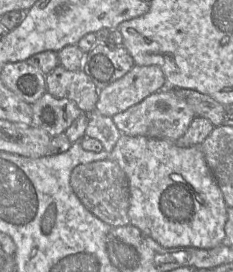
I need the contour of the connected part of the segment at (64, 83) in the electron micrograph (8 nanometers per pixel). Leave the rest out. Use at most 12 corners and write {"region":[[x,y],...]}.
{"region":[[56,66],[46,76],[54,97],[96,109],[99,89],[83,69]]}

